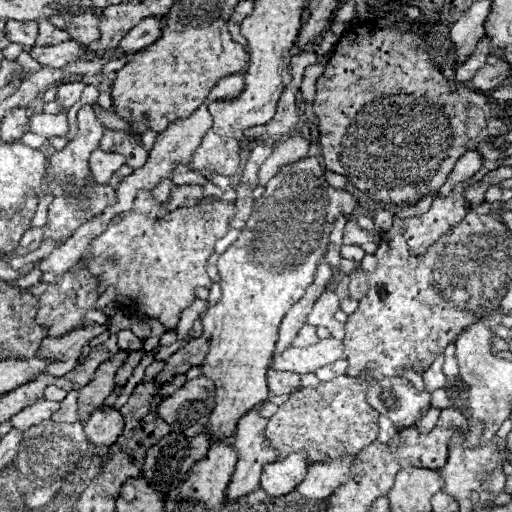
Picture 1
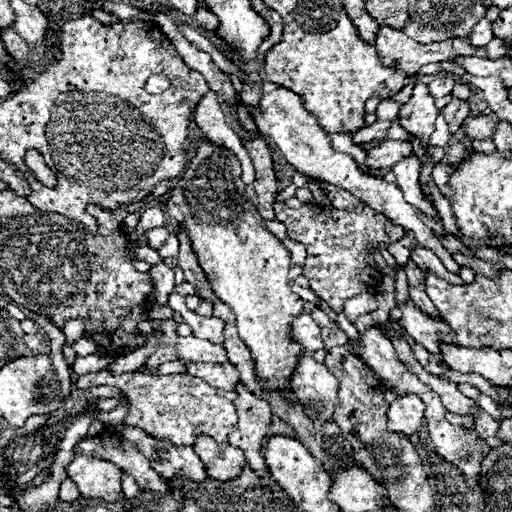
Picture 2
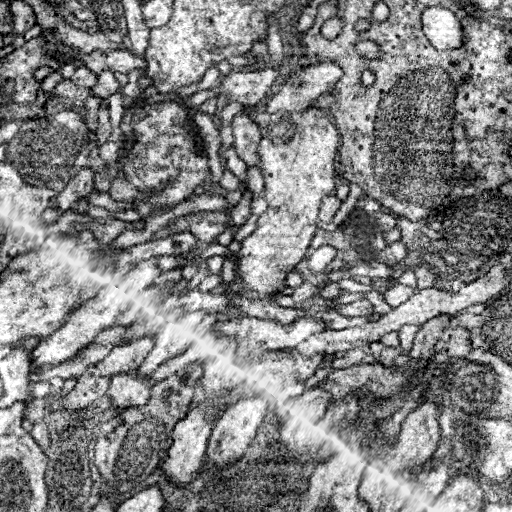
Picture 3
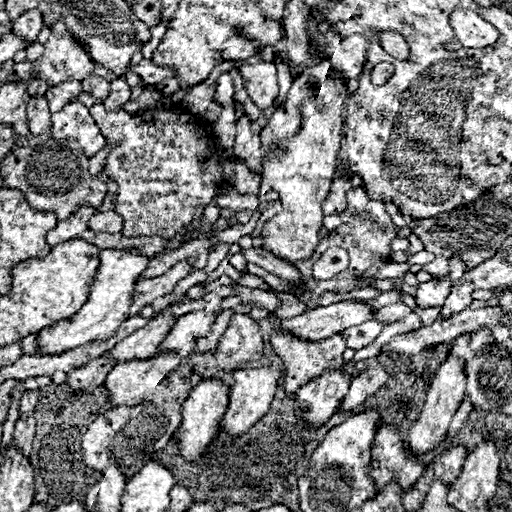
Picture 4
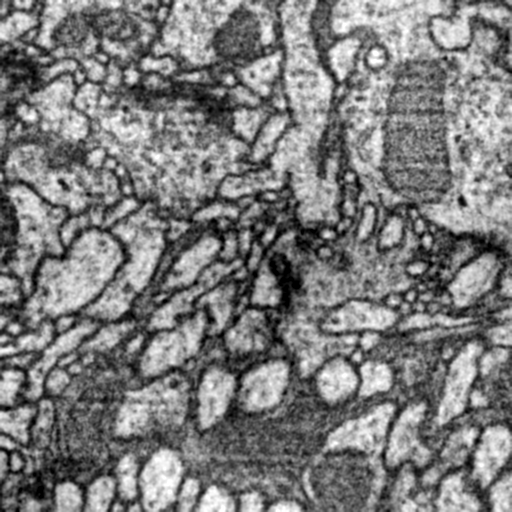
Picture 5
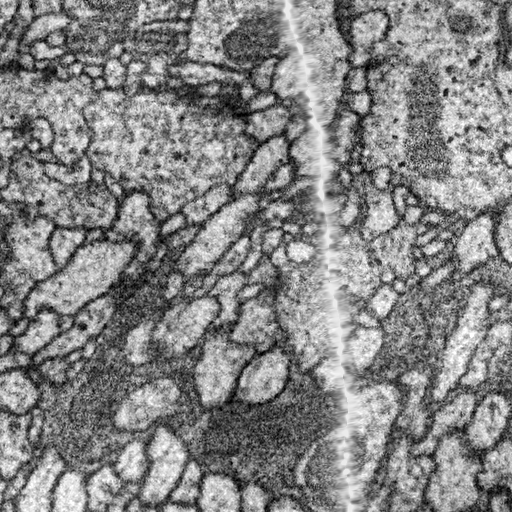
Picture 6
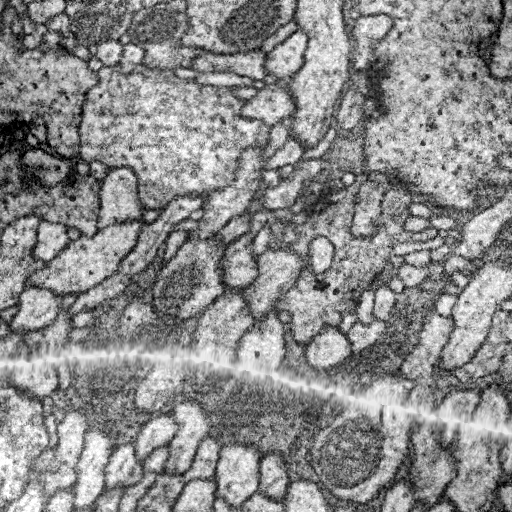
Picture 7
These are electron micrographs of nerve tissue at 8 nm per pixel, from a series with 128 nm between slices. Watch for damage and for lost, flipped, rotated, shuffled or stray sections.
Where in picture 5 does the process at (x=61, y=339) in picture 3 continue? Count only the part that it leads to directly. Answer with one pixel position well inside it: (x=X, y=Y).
(x=143, y=234)

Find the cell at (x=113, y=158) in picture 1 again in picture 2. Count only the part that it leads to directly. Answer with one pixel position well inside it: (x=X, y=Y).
(x=407, y=171)

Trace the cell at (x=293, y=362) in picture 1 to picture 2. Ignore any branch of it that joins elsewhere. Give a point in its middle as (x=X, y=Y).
(x=193, y=350)

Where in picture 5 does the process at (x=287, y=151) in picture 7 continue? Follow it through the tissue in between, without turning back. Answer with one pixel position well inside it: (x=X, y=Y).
(x=267, y=179)

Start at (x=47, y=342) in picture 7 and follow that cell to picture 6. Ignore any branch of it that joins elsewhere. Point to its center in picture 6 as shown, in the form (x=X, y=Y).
(x=55, y=371)

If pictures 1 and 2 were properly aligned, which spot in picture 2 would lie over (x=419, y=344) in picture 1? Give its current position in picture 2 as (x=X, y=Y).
(x=96, y=345)

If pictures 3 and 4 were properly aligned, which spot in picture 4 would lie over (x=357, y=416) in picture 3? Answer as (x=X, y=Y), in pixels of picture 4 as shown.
(x=369, y=415)

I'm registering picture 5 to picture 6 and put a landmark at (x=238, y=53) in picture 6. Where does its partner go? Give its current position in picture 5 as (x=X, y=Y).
(x=225, y=43)

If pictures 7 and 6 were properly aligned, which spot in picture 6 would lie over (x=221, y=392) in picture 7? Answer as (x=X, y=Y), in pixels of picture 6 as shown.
(x=214, y=401)

